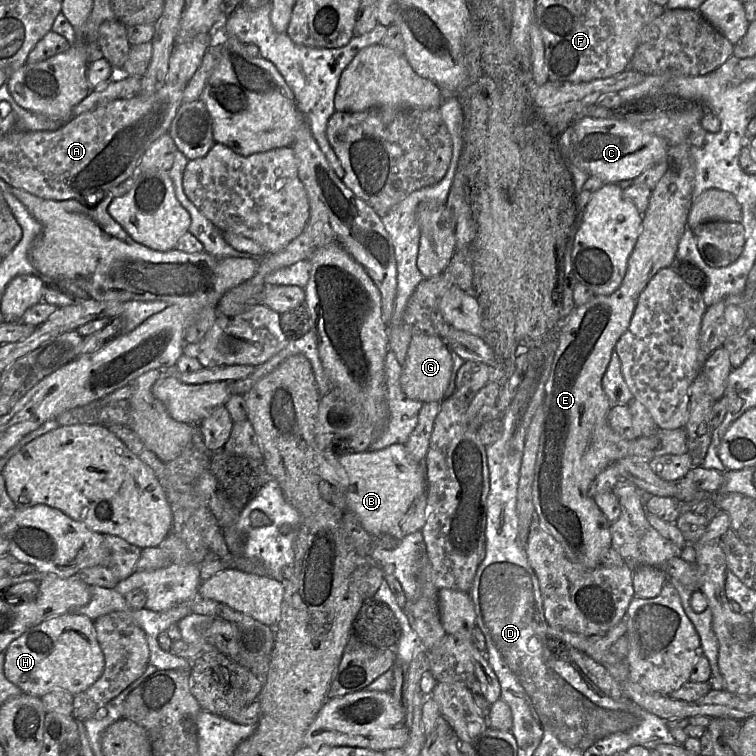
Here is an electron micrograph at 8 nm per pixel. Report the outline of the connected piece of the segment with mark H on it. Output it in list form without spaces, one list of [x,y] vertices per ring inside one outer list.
[[[68,612],[48,618],[26,630],[21,636],[13,640],[5,650],[3,667],[7,680],[23,693],[39,698],[56,690],[67,691],[73,696],[81,693],[101,676],[103,669],[104,656],[97,640],[94,621],[77,612]]]

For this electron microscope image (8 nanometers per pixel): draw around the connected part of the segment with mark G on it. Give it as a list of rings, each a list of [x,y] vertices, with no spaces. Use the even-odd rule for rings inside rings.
[[[412,335],[407,357],[402,365],[401,389],[406,397],[412,400],[422,403],[441,402],[453,394],[449,392],[453,366],[452,352],[443,339],[433,335]]]

